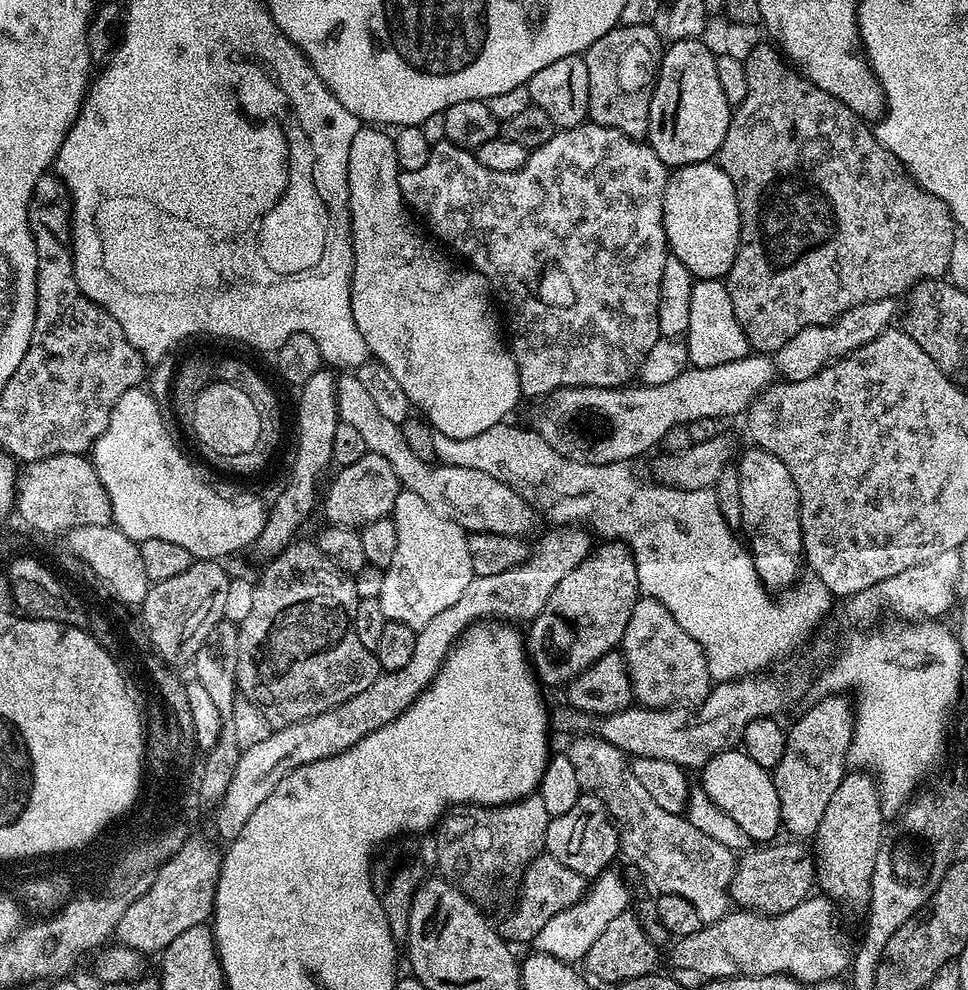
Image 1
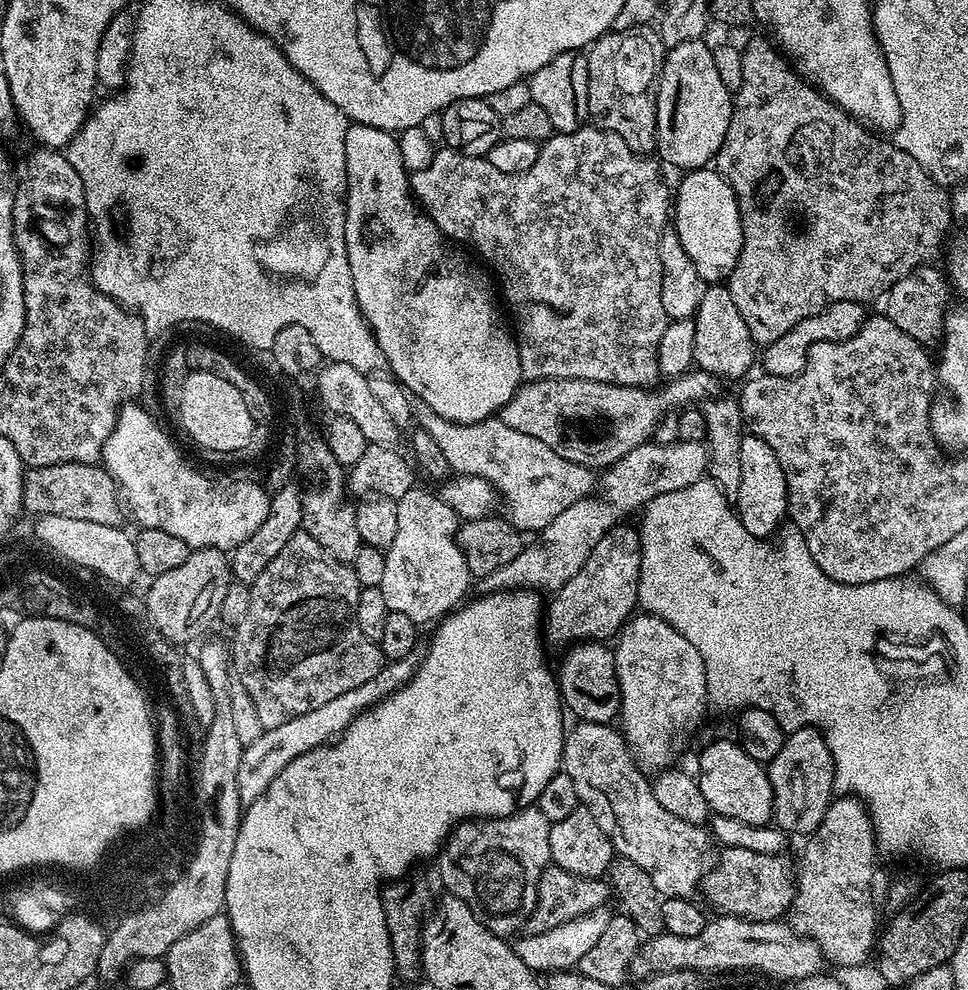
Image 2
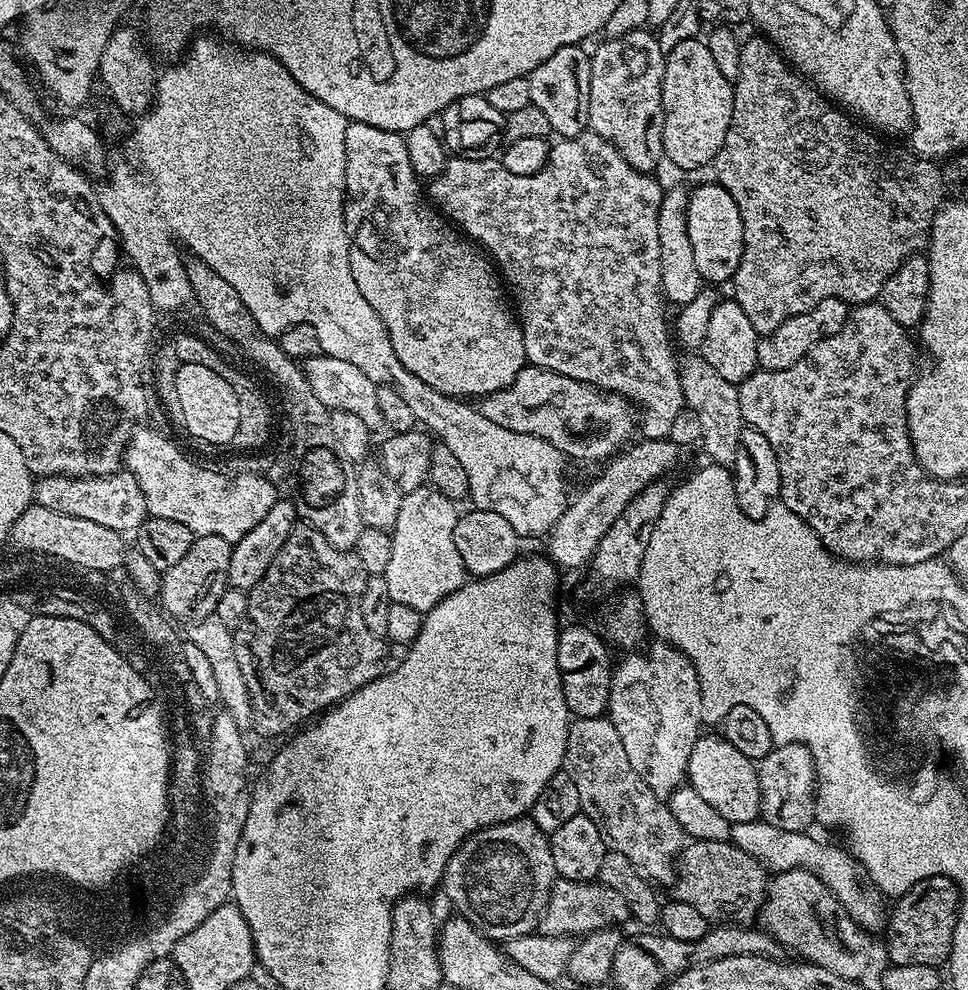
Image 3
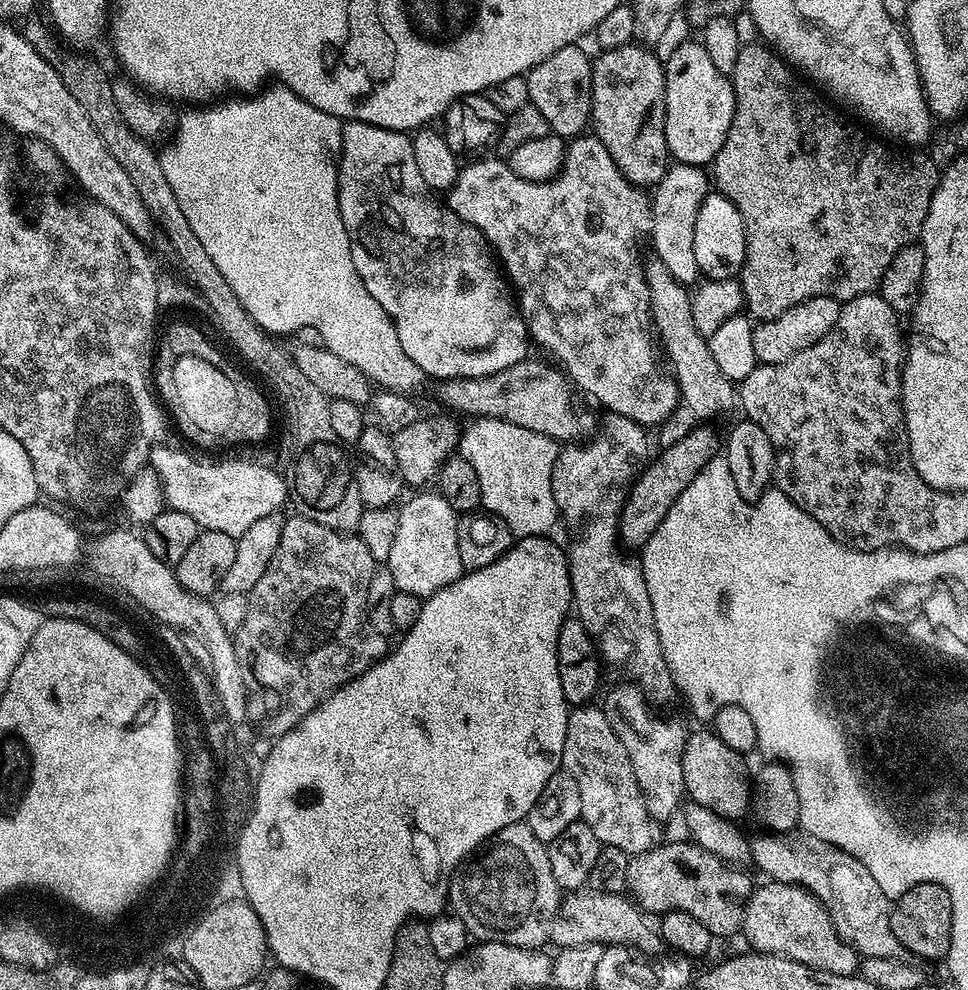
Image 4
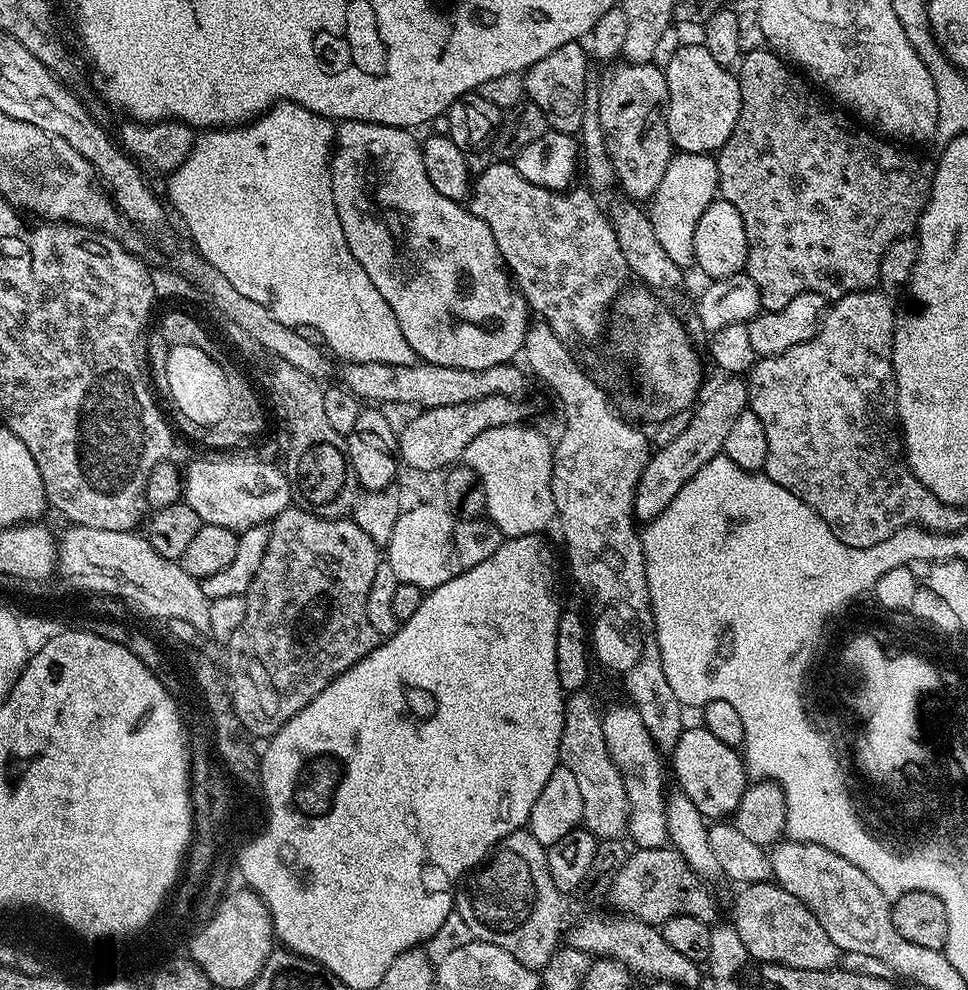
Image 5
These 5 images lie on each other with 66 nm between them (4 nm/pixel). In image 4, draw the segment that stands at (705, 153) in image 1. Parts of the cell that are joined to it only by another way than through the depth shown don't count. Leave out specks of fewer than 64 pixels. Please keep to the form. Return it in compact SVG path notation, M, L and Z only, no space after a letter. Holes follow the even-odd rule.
M689 38L664 64L664 125L668 155L678 164L711 165L732 125L736 95L731 79L713 65L700 42Z

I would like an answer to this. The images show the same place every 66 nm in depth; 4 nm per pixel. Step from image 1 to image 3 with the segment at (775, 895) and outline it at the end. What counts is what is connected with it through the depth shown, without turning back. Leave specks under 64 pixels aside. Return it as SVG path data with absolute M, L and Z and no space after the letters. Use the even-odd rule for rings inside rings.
M727 839L697 840L684 845L674 868L675 899L690 902L713 925L738 924L748 926L757 919L764 895L768 893L770 876L746 850L738 850Z

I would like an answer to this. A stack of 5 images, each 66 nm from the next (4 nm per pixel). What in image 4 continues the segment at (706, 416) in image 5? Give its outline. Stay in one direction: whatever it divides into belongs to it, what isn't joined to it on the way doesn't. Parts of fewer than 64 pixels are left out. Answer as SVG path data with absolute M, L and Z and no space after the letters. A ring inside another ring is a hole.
M711 425L697 426L694 430L690 430L690 434L686 434L686 438L682 438L682 442L674 442L674 446L663 449L659 453L661 456L656 461L653 459L631 481L620 505L619 543L625 549L643 549L644 543L652 537L654 530L662 526L662 518L670 514L670 506L678 502L678 494L682 494L682 490L686 490L686 486L690 486L690 482L694 482L700 471L719 453L718 436L708 426Z

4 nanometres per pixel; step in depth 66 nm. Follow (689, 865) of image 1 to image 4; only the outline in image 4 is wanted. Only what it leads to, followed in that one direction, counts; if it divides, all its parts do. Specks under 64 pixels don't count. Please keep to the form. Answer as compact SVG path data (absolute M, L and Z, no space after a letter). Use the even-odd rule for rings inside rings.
M589 702L583 706L576 706L568 713L566 722L566 746L562 746L562 768L574 778L579 789L579 801L582 802L579 819L594 830L598 842L602 846L618 846L618 850L627 852L629 857L642 854L646 850L656 847L661 843L661 821L653 820L646 810L646 802L642 798L642 790L638 780L634 778L634 770L630 766L630 758L622 742L618 742L618 734L614 734L614 726L606 718L603 707Z

